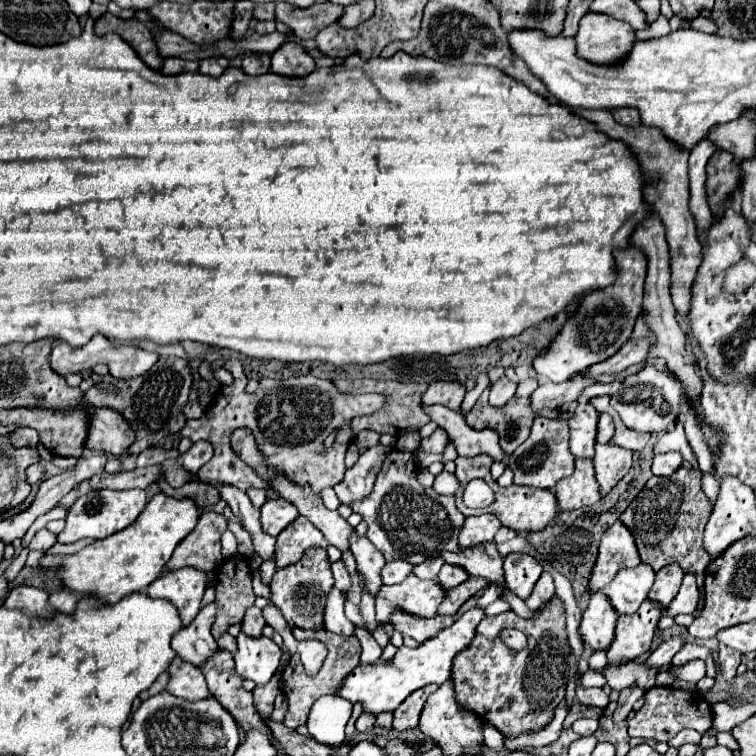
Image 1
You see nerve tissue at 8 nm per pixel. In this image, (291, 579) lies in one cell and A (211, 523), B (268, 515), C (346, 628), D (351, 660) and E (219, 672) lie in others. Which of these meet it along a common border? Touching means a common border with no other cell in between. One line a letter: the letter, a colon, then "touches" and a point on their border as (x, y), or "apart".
A: apart
B: apart
C: touches (323, 606)
D: touches (307, 628)
E: apart

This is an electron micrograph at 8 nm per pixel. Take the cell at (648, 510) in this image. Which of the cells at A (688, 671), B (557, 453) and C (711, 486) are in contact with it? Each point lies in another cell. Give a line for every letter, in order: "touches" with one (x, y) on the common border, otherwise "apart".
A: apart
B: apart
C: touches (704, 493)

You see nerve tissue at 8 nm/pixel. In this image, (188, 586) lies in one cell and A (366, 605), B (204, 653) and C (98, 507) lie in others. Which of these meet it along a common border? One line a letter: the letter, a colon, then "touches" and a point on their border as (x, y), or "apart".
A: apart
B: touches (194, 618)
C: apart

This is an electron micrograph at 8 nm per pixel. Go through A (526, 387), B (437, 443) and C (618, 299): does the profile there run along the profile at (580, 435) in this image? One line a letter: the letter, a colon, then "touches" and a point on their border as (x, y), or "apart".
A: apart
B: apart
C: apart

